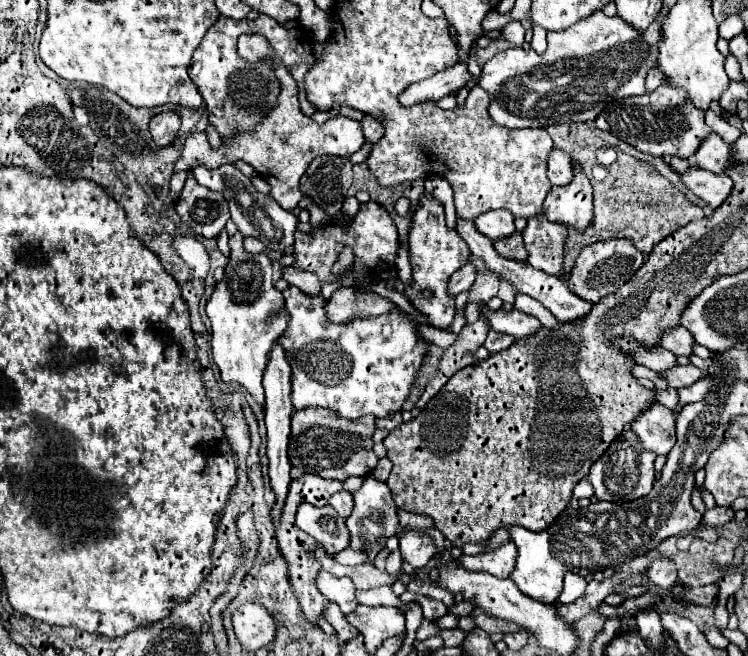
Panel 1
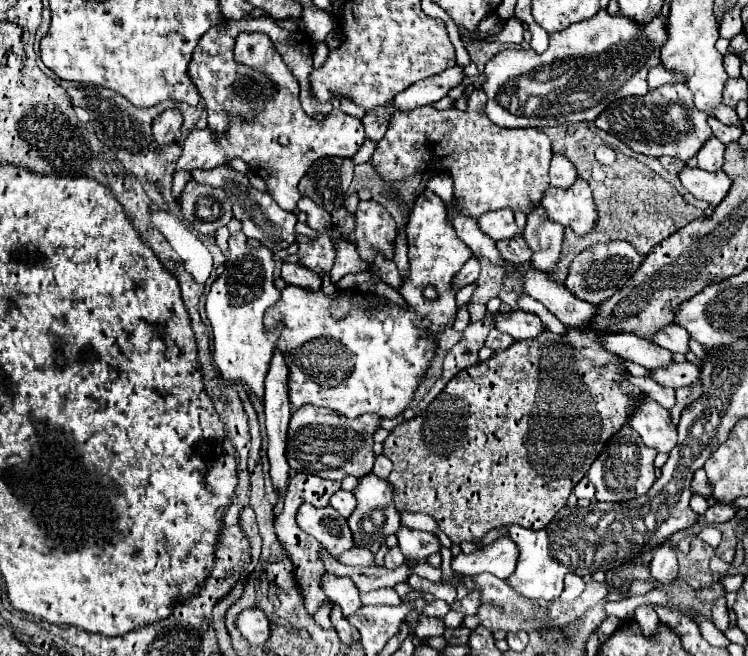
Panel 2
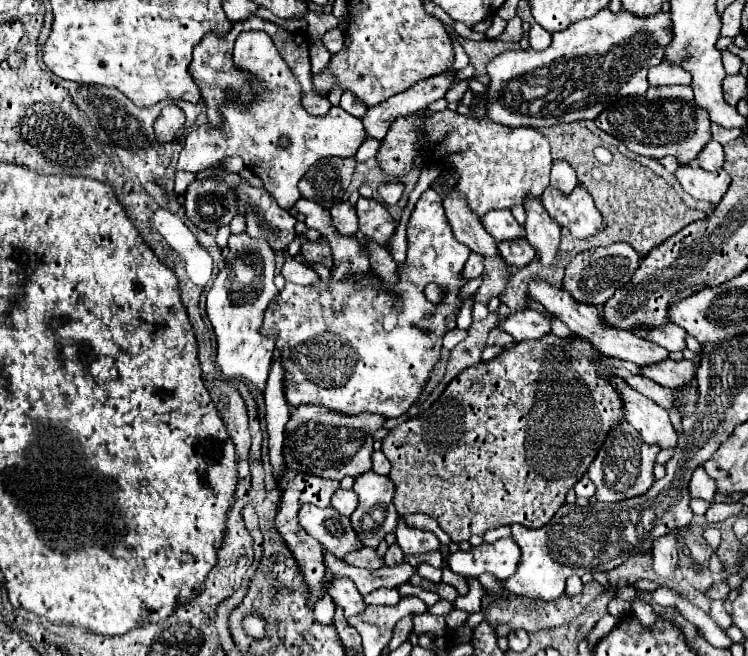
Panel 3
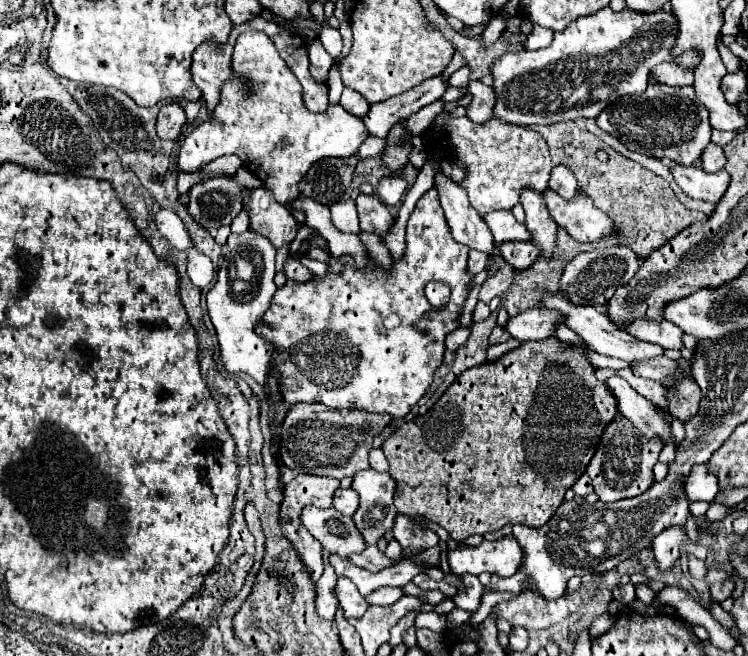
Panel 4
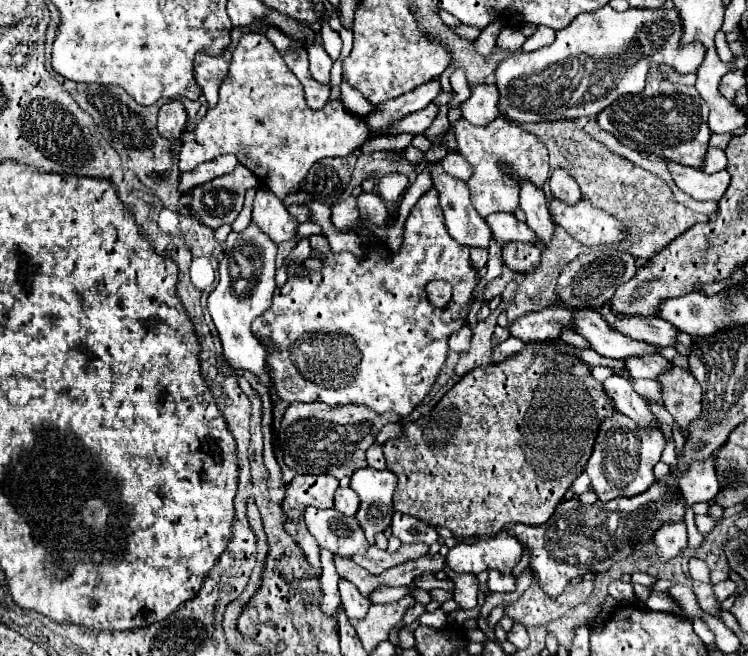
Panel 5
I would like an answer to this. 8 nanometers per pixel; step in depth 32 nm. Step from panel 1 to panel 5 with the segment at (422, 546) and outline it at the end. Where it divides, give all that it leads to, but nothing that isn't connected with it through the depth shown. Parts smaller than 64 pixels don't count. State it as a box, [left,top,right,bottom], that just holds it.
[392,512,438,546]

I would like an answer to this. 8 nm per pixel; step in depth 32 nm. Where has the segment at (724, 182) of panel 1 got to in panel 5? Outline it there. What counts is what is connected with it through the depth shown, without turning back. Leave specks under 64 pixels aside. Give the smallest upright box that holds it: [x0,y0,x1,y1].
[668,162,730,202]

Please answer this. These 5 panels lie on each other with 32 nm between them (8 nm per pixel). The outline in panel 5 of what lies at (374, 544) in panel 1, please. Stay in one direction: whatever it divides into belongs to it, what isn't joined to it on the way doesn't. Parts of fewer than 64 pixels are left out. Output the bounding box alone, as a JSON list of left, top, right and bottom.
[350,468,396,544]

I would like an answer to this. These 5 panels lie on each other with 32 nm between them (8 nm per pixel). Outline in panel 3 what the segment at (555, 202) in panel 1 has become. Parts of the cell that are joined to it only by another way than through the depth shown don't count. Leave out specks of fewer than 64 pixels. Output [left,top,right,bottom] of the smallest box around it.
[542,184,604,238]

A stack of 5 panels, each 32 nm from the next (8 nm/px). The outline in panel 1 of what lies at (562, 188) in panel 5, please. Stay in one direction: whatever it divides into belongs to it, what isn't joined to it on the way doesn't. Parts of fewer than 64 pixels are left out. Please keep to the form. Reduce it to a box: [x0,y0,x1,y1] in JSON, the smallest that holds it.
[548,148,572,186]

